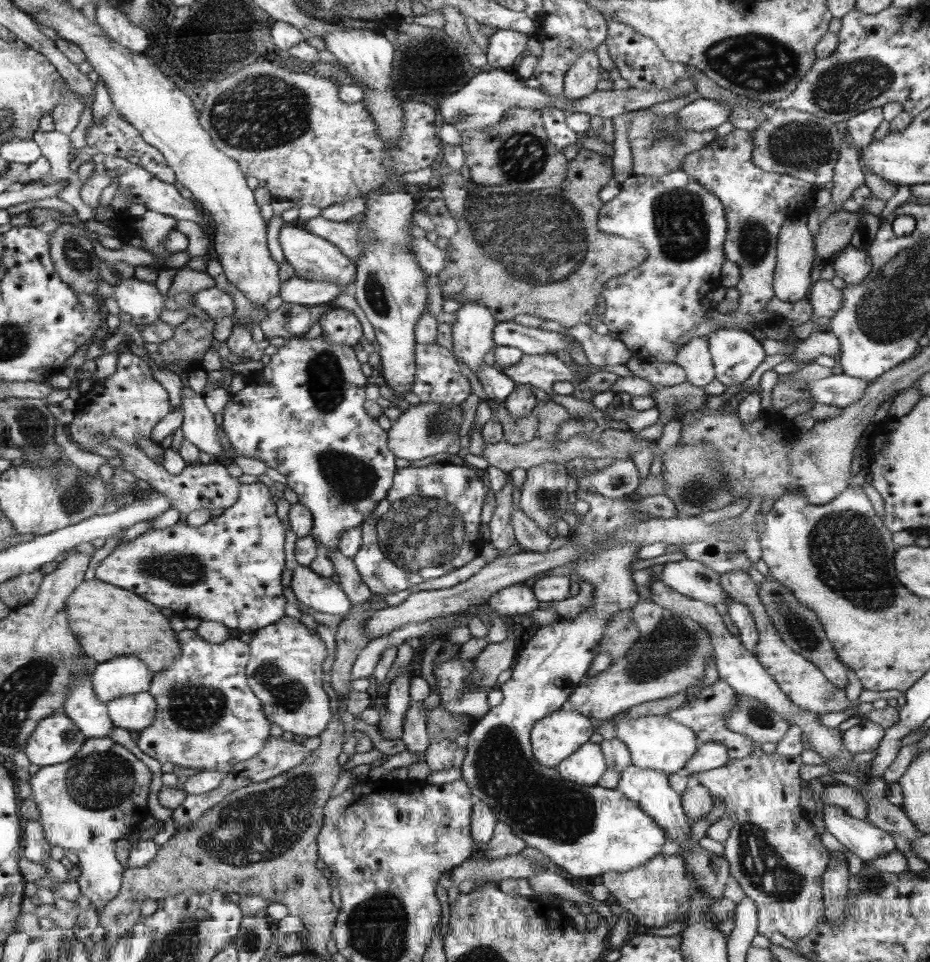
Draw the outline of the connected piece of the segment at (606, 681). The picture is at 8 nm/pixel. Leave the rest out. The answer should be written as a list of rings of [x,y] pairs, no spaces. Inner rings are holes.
[[[641,598],[632,608],[633,622],[642,636],[629,653],[596,674],[585,677],[583,685],[574,690],[567,704],[599,722],[626,713],[631,706],[684,693],[704,676],[706,658],[713,656],[712,634],[692,619],[676,617],[666,608]]]

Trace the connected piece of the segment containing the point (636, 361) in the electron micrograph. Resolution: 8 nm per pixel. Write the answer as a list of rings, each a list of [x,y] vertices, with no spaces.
[[[632,358],[625,362],[630,372],[638,378],[644,378],[651,384],[659,384],[660,386],[674,386],[687,380],[687,374],[678,364],[648,361],[641,358]]]

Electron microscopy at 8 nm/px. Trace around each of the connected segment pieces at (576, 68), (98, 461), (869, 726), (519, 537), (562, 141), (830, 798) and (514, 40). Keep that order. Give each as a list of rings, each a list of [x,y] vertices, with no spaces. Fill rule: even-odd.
[[[587,50],[565,75],[566,99],[576,101],[596,91],[602,80],[600,63],[595,50]]]
[[[58,420],[58,442],[56,443],[62,446],[67,458],[74,463],[80,471],[90,475],[90,477],[96,477],[99,467],[108,461],[106,457],[82,450],[76,442],[74,443],[70,439],[66,431],[66,426],[60,420]]]
[[[862,720],[861,723],[843,732],[842,742],[844,748],[852,754],[868,752],[875,748],[878,749],[885,734],[886,730],[883,726],[872,721]]]
[[[513,505],[511,514],[511,523],[514,529],[517,545],[520,545],[524,551],[544,553],[552,544],[553,538],[522,512],[522,509],[516,509]]]
[[[552,104],[546,106],[546,108],[542,108],[540,113],[543,119],[542,127],[546,130],[548,139],[556,147],[556,150],[563,153],[566,147],[580,144],[581,136],[567,126],[566,113],[556,110]]]
[[[838,783],[835,785],[824,785],[822,793],[822,802],[842,807],[854,818],[867,820],[868,803],[867,800],[854,787]]]
[[[498,29],[489,37],[489,45],[485,50],[490,68],[508,71],[514,66],[516,58],[526,50],[526,42],[528,36],[521,31]]]

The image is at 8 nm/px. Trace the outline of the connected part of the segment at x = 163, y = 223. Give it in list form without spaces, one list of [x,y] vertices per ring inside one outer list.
[[[126,209],[114,213],[114,224],[109,226],[119,232],[120,237],[141,238],[141,244],[146,252],[150,252],[156,260],[163,260],[171,254],[165,247],[170,233],[177,228],[177,219],[154,211],[145,211],[140,218],[130,218]]]

